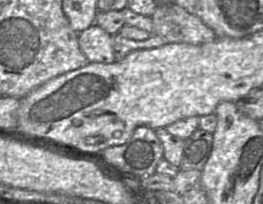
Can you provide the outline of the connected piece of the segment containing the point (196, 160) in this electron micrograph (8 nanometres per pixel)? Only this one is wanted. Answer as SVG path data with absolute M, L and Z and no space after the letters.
M197 129L184 140L184 149L179 170L202 170L213 147L213 134Z

